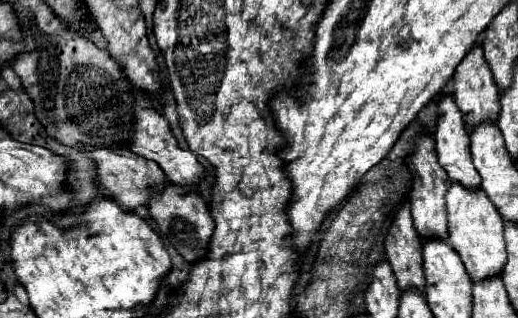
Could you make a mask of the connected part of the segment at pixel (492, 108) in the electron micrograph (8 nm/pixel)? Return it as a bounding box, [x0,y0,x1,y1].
[454,45,498,125]

